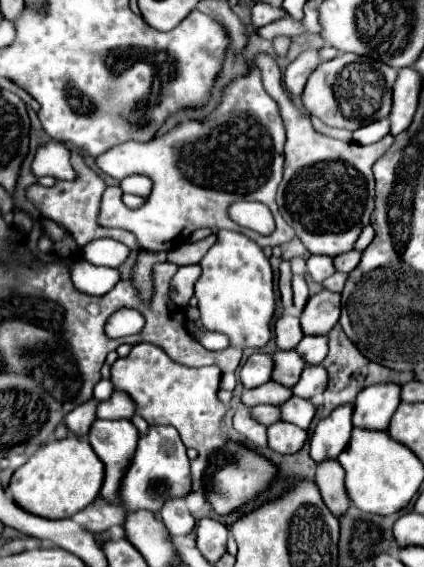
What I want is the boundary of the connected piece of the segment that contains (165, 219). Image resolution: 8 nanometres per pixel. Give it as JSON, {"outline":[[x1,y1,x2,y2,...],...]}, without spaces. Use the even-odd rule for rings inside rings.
{"outline":[[253,66,251,72,247,72,247,76,239,76,239,80,231,80,231,84,227,84,223,88,221,102,209,114,209,118,181,122,175,128,171,128,167,134,155,136,147,142,131,140,131,142,119,144,95,160,97,166,115,180,127,178,131,174,143,174,153,180,153,192,139,210,127,210,127,216,99,216,101,226,123,228,123,230,133,232,139,248,149,250,149,252,161,252,161,250,169,252,169,250,177,248,179,244,185,244,189,240,189,236,199,228,235,230,235,232,241,232,241,234,249,236,251,240,255,240,261,248,265,248,265,246,273,248,283,242,289,242,295,236,295,232,285,224,285,220,281,218,277,204,275,204,275,190,283,176,283,154,281,154,283,144,285,144,285,128,283,128,283,120,279,116,279,104,275,104,275,100,265,92,261,76,259,76,259,68],[237,200,263,202,273,212,273,218,277,224,275,232,269,236,261,236,261,234,255,234,255,232,235,224,229,218,227,210]]}

